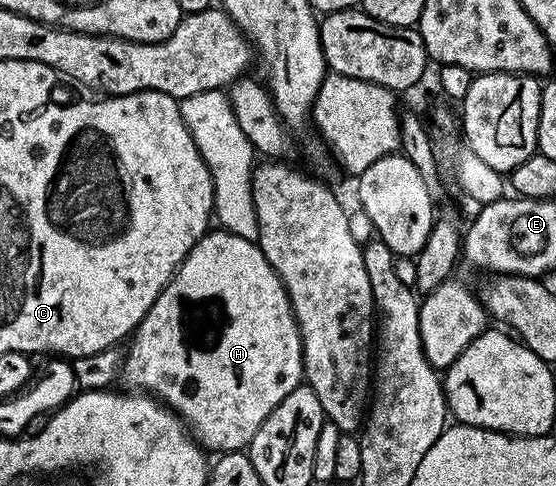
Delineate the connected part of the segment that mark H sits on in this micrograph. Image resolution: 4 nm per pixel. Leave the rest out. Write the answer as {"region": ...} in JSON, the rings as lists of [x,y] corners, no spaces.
{"region":[[[224,229],[210,230],[191,249],[191,253],[177,267],[177,272],[171,277],[171,281],[159,293],[159,297],[151,305],[151,309],[143,317],[143,321],[133,332],[128,340],[129,351],[124,352],[120,382],[125,382],[126,388],[137,393],[148,393],[152,398],[165,404],[169,410],[181,416],[186,428],[191,432],[194,439],[201,444],[202,448],[210,452],[224,453],[226,451],[240,451],[248,448],[249,442],[255,437],[259,425],[291,393],[291,389],[302,386],[305,366],[303,365],[303,349],[301,348],[301,334],[295,313],[291,309],[289,294],[281,283],[280,277],[271,269],[267,257],[263,257],[261,248],[252,239],[244,239]]]}

